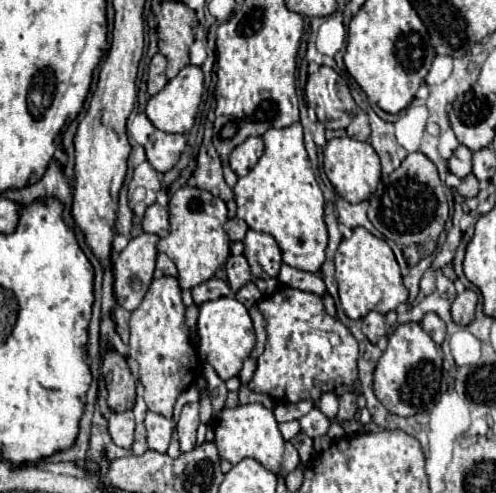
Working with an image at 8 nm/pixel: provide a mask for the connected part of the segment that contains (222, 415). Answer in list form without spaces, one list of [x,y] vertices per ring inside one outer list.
[[[261,403],[239,405],[235,409],[221,409],[219,415],[215,417],[215,445],[219,449],[219,455],[229,459],[233,465],[251,457],[259,461],[267,471],[279,473],[283,463],[285,439],[277,429],[277,421],[273,413]]]

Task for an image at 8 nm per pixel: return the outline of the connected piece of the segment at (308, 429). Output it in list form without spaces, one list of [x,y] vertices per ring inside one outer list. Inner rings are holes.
[[[311,409],[305,417],[299,419],[299,423],[301,423],[301,433],[309,435],[311,439],[325,435],[331,425],[331,421],[319,409]]]

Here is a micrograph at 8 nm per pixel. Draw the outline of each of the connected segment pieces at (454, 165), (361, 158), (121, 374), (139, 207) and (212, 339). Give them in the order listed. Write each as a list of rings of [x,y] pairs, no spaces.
[[[459,145],[453,151],[453,155],[451,155],[451,159],[447,163],[449,163],[449,171],[463,179],[463,177],[467,177],[471,173],[471,151],[465,145]]]
[[[339,137],[339,139],[331,139],[325,147],[325,161],[323,161],[323,169],[331,181],[331,185],[335,187],[335,191],[349,203],[361,203],[365,201],[379,185],[381,181],[381,165],[379,165],[379,157],[375,153],[375,149],[371,147],[371,143],[361,143],[349,137]]]
[[[109,351],[103,357],[103,375],[107,381],[107,403],[113,411],[123,413],[135,405],[135,379],[127,367],[125,357],[117,351]]]
[[[147,161],[137,165],[133,179],[129,183],[129,207],[137,217],[143,217],[145,209],[155,203],[159,189],[161,189],[161,183],[159,183],[157,171]]]
[[[219,297],[215,301],[203,303],[199,307],[197,333],[199,333],[199,351],[223,381],[235,377],[241,371],[243,361],[249,357],[255,345],[253,321],[245,305],[241,305],[235,297]]]

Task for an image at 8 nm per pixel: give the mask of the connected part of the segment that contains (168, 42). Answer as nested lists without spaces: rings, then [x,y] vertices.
[[[163,1],[157,15],[159,53],[167,59],[167,79],[173,79],[189,65],[189,47],[193,45],[195,11],[179,1]]]

